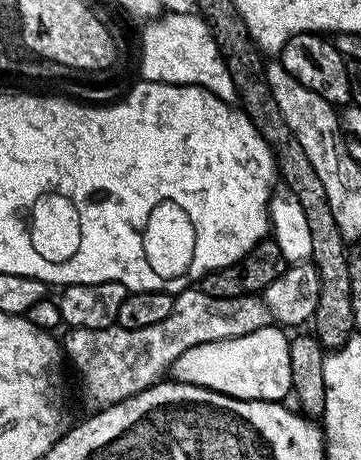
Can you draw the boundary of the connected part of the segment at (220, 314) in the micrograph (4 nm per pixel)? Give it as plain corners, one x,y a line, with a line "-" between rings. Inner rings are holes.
199,289
181,291
174,298
174,309
170,309
170,317
158,321
158,325
150,325
146,329
122,329
107,327
106,329
69,330
68,336
62,339
62,351
72,362
76,375
80,378
80,395
88,399
92,409
112,407
123,399
142,393
147,387
161,382
171,372
174,361
186,353
186,349
194,349
194,345
206,345
210,341
222,341
234,337
246,337
258,329
269,326
273,322
272,314
259,294
249,293
238,297
210,297
210,293
202,293

